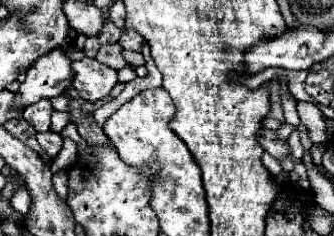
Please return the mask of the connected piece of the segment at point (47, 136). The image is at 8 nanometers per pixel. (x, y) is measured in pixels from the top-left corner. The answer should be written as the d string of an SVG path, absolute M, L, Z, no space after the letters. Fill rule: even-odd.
M36 133L36 139L50 157L56 157L62 149L62 137L58 133Z

